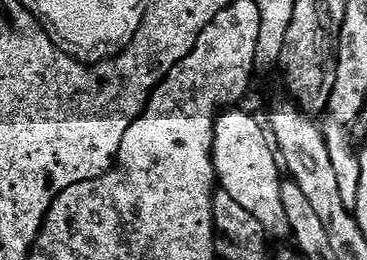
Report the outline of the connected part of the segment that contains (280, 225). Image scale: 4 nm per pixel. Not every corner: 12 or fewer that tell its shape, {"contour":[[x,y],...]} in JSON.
{"contour":[[255,116],[213,130],[220,190],[270,236],[288,236],[283,171]]}

